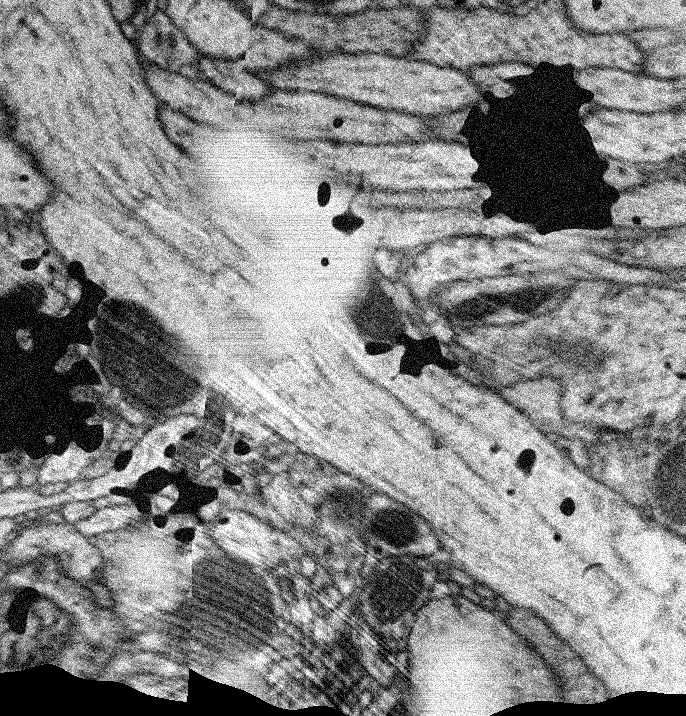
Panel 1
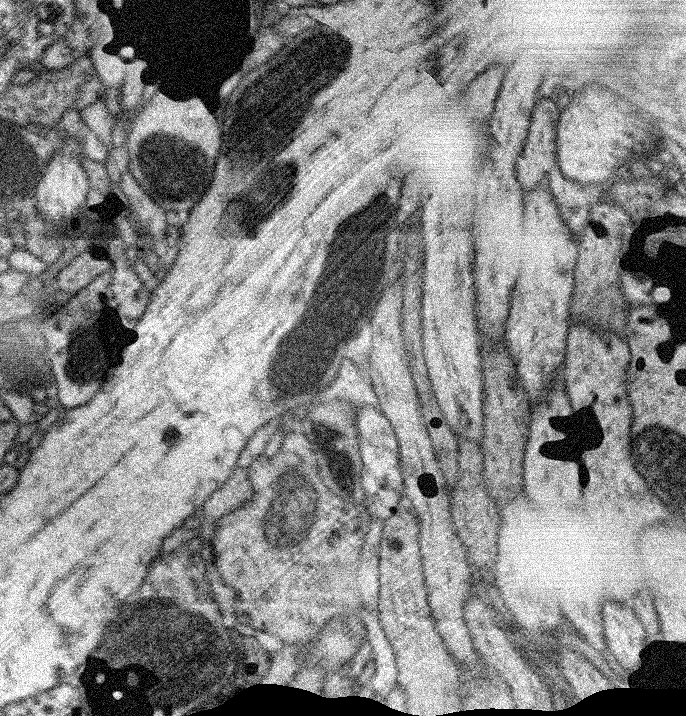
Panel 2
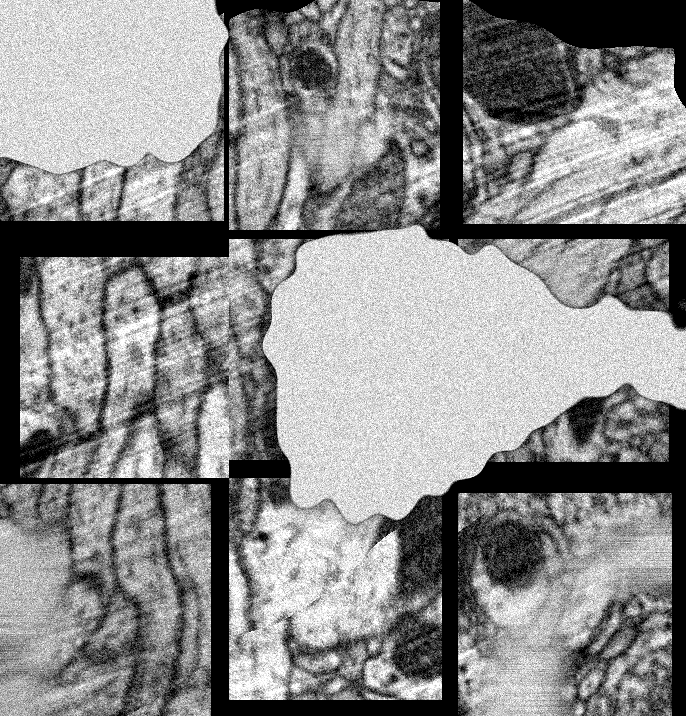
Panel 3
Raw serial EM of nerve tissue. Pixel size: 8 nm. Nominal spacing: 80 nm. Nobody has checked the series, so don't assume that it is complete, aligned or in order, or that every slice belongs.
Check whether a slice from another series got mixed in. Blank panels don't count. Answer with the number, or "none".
none

